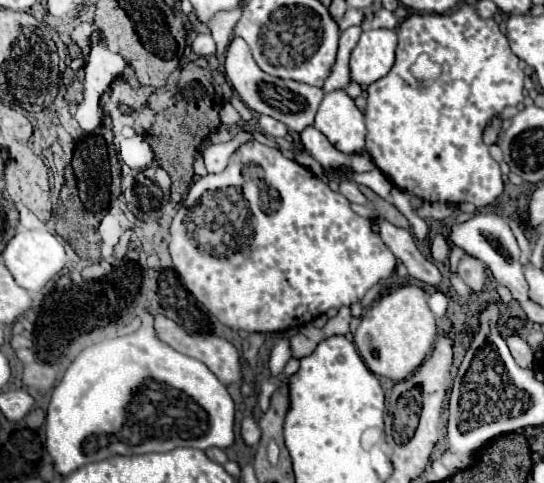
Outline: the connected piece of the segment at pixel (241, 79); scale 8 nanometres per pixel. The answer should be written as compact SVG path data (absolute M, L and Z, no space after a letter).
M233 37L227 47L225 75L231 81L231 85L235 87L235 91L239 93L241 101L249 109L253 109L259 115L269 115L273 119L283 121L289 127L289 131L295 131L295 133L301 133L307 125L313 123L315 111L325 95L323 89L319 89L319 87L311 87L311 85L299 83L299 81L285 81L285 79L271 77L265 71L261 71L251 57L249 45L241 37Z

